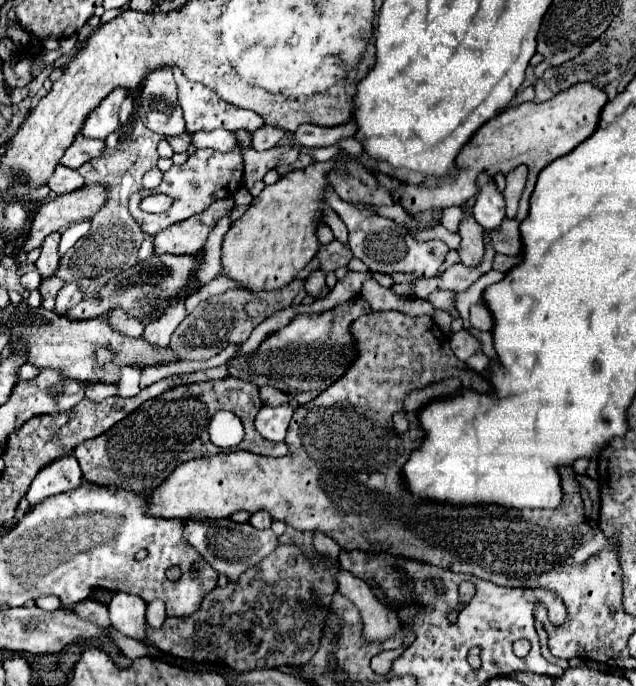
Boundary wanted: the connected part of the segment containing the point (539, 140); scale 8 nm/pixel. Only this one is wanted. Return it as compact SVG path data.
M581 82L581 84L575 84L575 86L559 92L549 102L543 102L543 104L523 102L519 106L507 108L499 116L487 120L477 130L477 134L469 140L469 144L461 150L461 154L457 156L457 164L461 168L459 176L455 180L443 182L437 188L425 188L421 184L425 178L417 172L393 170L389 164L383 164L383 162L377 168L381 172L395 176L395 178L401 178L405 182L405 188L393 192L393 200L395 200L395 204L403 206L407 212L415 214L415 212L429 210L429 208L463 206L471 196L477 194L475 178L481 170L487 170L491 176L495 176L497 172L507 174L513 168L517 168L519 164L527 164L529 166L529 178L527 178L527 186L523 190L519 212L515 216L517 222L523 222L527 216L527 210L529 210L529 196L535 188L535 180L537 180L539 172L547 164L551 164L553 160L569 154L577 144L581 144L585 138L589 138L593 134L597 120L599 120L599 112L603 110L605 102L607 102L607 94L603 90L591 86L589 82Z

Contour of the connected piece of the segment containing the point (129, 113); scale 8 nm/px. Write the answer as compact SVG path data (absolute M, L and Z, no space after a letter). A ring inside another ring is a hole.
M127 96L123 100L123 106L121 106L121 112L119 112L119 120L121 120L121 126L125 126L135 114L135 98L133 96Z

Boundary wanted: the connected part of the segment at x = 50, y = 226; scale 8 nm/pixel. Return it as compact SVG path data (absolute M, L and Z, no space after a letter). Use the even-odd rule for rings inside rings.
M83 186L71 194L55 196L39 206L33 216L31 230L23 238L21 246L15 248L17 254L29 254L33 248L39 248L47 234L65 228L71 222L91 218L101 204L105 202L105 186Z

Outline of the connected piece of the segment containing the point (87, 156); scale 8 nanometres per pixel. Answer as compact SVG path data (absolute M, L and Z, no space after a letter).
M77 134L75 142L67 148L67 152L61 158L61 164L67 168L79 168L87 160L99 158L105 150L105 140L87 140L81 134Z

